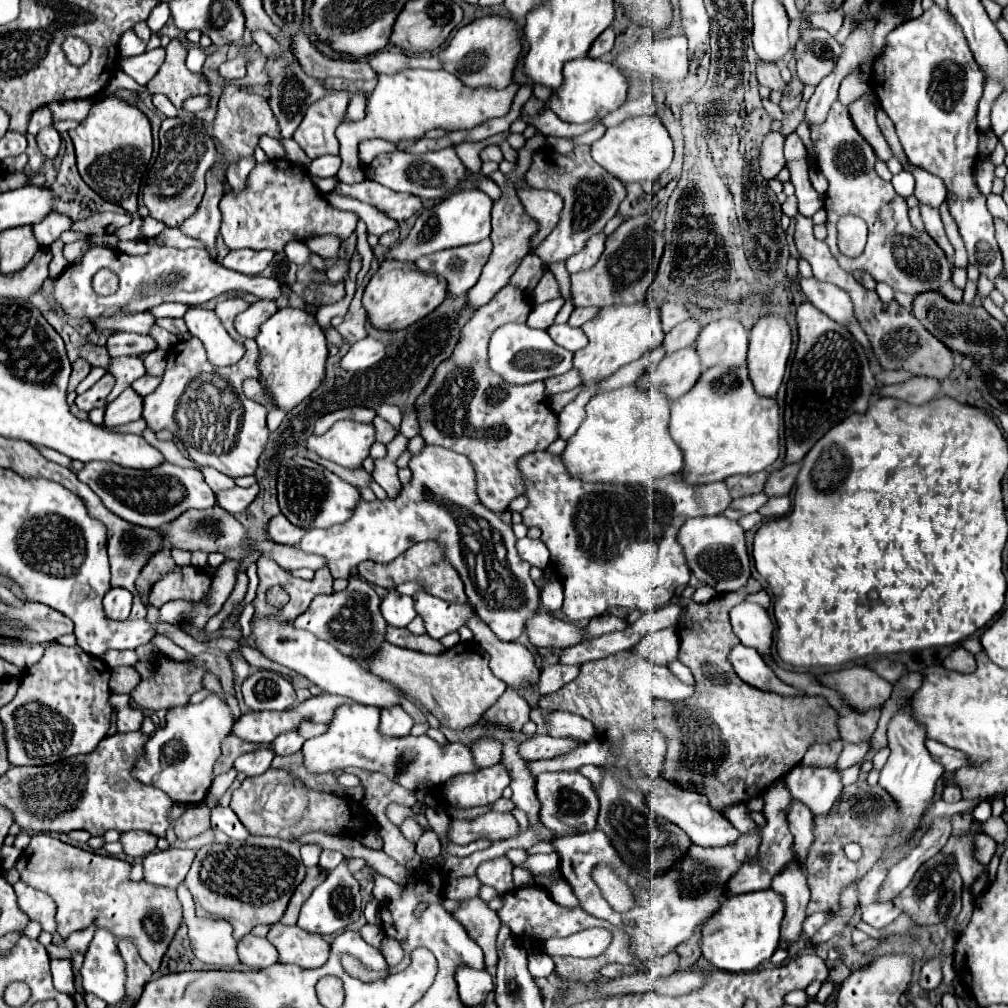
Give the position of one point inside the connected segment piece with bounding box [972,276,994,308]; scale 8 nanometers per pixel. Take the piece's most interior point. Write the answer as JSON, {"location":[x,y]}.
{"location":[984,287]}

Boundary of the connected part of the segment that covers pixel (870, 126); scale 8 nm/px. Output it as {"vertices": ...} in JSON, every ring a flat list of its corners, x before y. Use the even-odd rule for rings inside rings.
{"vertices":[[860,98,860,100,850,104,848,112,850,112,850,118,852,118,856,130,860,132,860,136,874,148,876,156,882,162,888,162,892,158,892,150,890,150,886,138,882,136,878,124,876,124,876,106,874,106,874,102,870,98]]}

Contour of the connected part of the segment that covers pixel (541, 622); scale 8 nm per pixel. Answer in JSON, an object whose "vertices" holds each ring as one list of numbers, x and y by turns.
{"vertices":[[542,606,530,620,526,620,526,630,524,632,528,634,528,638,534,646,552,648,552,650,574,646,584,636,582,628,554,618]]}

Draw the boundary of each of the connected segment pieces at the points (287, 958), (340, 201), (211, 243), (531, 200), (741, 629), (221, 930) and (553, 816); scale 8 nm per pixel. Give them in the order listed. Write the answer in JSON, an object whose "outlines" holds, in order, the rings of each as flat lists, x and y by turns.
{"outlines":[[[274,924,266,936,278,950,280,962,300,968,318,968,330,958,330,944,320,934,310,934,300,926]],[[330,192,328,196,330,196,332,206,338,206,338,208,342,208,342,210,350,210,350,212,358,214,358,216,366,222,367,231,370,232,370,234,382,236,382,234,386,234,388,230,400,228,400,224,398,224,396,220,392,220,392,218,388,218,386,214,378,212,372,205,362,204,360,200,354,200,354,198,336,196,334,192]],[[214,168,206,174,208,184,206,184,206,192,198,210,180,228,184,234,204,242,212,260,216,260,216,236,222,224,222,212,218,204,220,204,222,192,218,192,218,188,210,188,210,176,214,176]],[[518,190,518,196,522,200,524,210,534,218,540,220,540,228,534,236,534,244,538,246,560,222,560,214,564,208,562,196,550,192,550,190]],[[744,600,730,610,730,622,744,646,752,646,760,654,770,654,774,624,762,606]],[[184,882,178,886,177,896,182,902,183,918,188,924,188,936,194,956,204,964,214,964,218,968,238,966,240,958,230,924,226,924,226,920,196,918,195,904]],[[542,772,538,774,538,796,542,800,542,824,560,836,590,832,596,828,598,796,590,780,580,772]]]}

